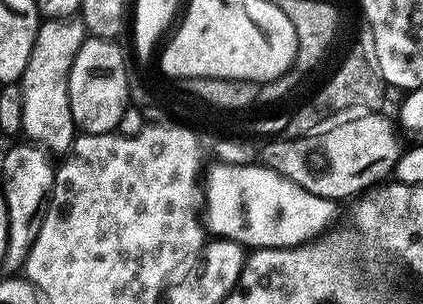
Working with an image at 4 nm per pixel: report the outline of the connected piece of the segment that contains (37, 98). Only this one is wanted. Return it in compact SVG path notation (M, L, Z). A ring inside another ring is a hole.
M79 17L50 18L41 21L38 36L34 40L34 52L30 52L26 72L18 83L22 92L23 133L29 134L32 137L29 139L33 143L39 144L53 155L60 153L63 155L71 151L72 140L78 133L78 127L73 122L70 112L68 85L74 56L78 56L84 41L86 41L86 27Z

